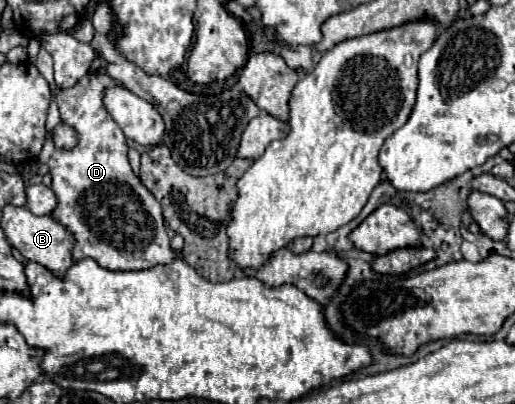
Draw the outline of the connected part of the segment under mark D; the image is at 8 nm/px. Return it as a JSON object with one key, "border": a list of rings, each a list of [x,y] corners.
{"border":[[[87,73],[81,81],[77,81],[75,87],[57,91],[57,105],[59,105],[61,119],[71,127],[75,127],[75,131],[79,133],[79,143],[73,149],[55,149],[55,153],[49,159],[49,173],[53,177],[51,189],[55,191],[57,197],[57,207],[53,209],[51,217],[57,223],[61,223],[67,231],[71,231],[71,235],[75,237],[75,245],[73,245],[75,261],[83,257],[91,257],[109,271],[139,271],[161,263],[171,263],[179,255],[169,245],[167,227],[161,215],[159,201],[133,173],[127,159],[125,135],[103,107],[103,91],[111,85],[119,85],[119,83],[107,75]]]}

